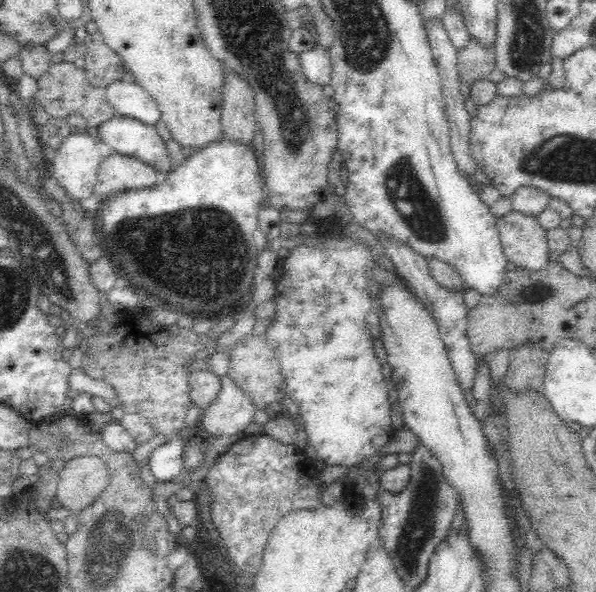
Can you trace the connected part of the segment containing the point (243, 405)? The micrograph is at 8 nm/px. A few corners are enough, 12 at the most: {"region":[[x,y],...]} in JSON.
{"region":[[228,376],[199,417],[212,439],[235,435],[256,405]]}

